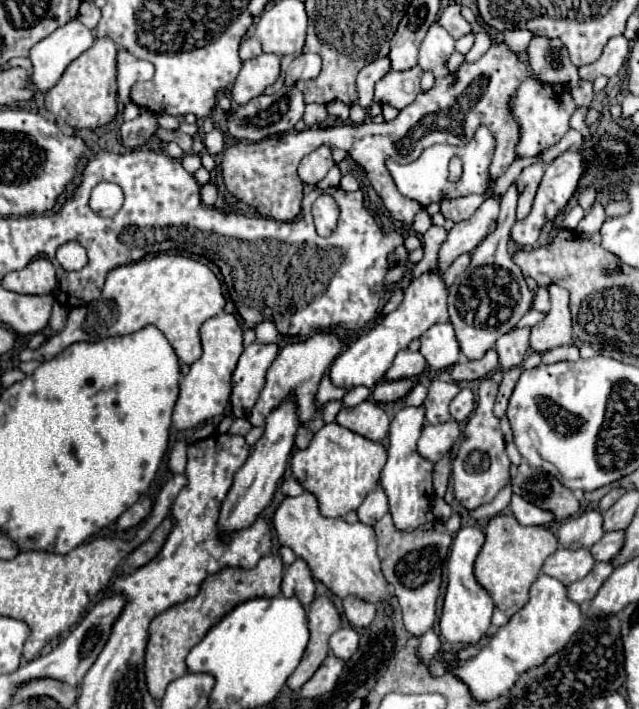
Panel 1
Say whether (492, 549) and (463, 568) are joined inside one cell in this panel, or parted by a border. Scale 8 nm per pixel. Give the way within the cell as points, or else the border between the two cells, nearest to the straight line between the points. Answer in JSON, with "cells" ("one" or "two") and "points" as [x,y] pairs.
{"cells":"two","points":[[483,528],[485,539],[483,548],[481,548],[481,552],[479,552],[475,562],[474,573],[477,577],[477,582],[493,598],[493,614]]}

